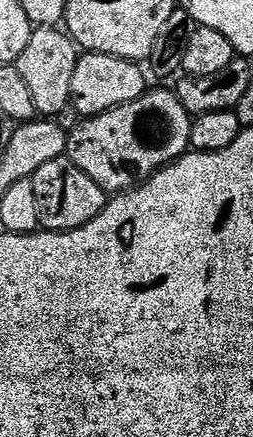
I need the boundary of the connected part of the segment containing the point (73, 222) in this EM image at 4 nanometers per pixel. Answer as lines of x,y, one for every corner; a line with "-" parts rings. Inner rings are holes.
68,155
46,162
35,170
32,176
35,186
35,198
39,209
41,228
47,232
70,232
79,230
79,226
87,226
103,209
107,203
107,193
95,182
95,178
87,178
79,166
70,160

